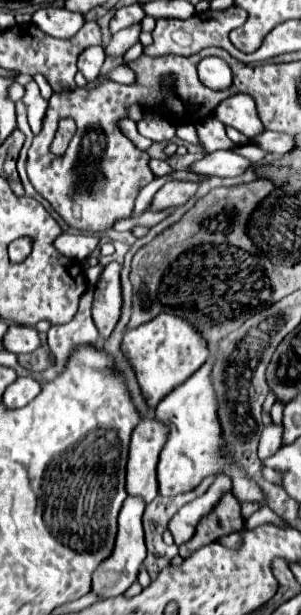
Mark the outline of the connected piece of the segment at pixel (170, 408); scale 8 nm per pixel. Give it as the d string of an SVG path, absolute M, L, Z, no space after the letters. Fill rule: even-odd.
M217 349L205 361L203 367L199 367L175 391L165 395L155 409L157 419L163 421L171 429L169 441L163 447L161 457L159 457L159 465L157 465L159 493L165 497L187 493L187 491L193 491L205 477L227 475L231 479L232 494L237 497L239 502L251 501L251 503L263 505L263 503L267 503L267 495L247 475L247 471L241 465L233 463L235 457L227 449L227 443L225 443L223 427L219 423L219 413L217 413L217 393L213 389L213 381L211 381L211 369L215 365L215 359L217 359ZM243 479L245 479L245 487L241 487Z

